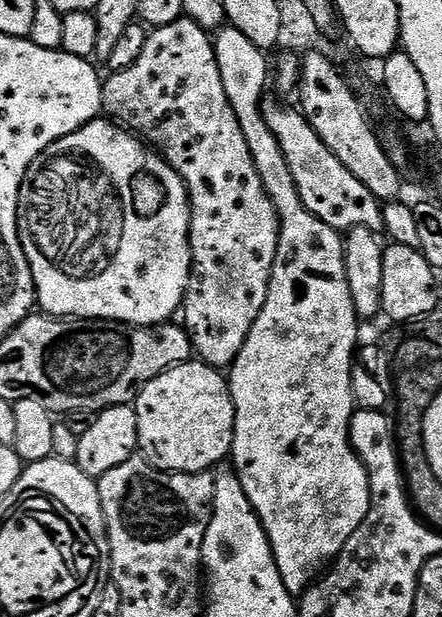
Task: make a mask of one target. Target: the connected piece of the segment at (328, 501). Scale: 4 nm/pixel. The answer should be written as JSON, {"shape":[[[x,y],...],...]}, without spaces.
{"shape":[[[232,26],[222,27],[212,37],[212,42],[227,102],[231,102],[235,118],[239,118],[239,130],[243,130],[243,139],[251,150],[255,170],[259,170],[263,186],[281,219],[267,302],[259,318],[255,318],[255,326],[251,326],[251,334],[247,334],[247,342],[243,350],[239,350],[227,376],[235,406],[231,464],[237,469],[243,490],[265,528],[279,574],[287,590],[297,598],[336,561],[351,534],[359,530],[369,513],[369,471],[353,451],[353,442],[349,439],[349,422],[355,411],[351,370],[359,347],[359,317],[347,286],[342,233],[315,218],[315,214],[303,206],[303,198],[299,198],[279,138],[271,134],[271,126],[267,126],[263,118],[261,104],[267,98],[265,87],[269,80],[271,84],[271,64],[269,68],[269,60],[265,57],[268,55],[247,42],[247,38]]]}

